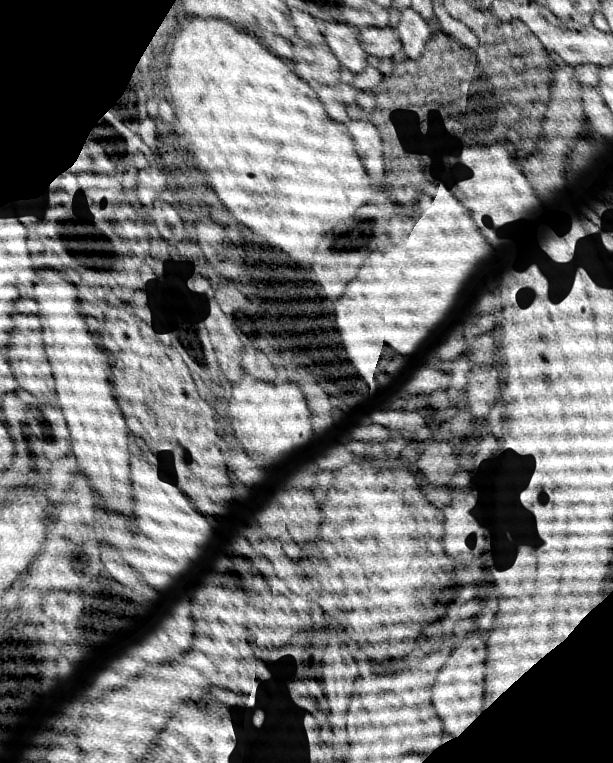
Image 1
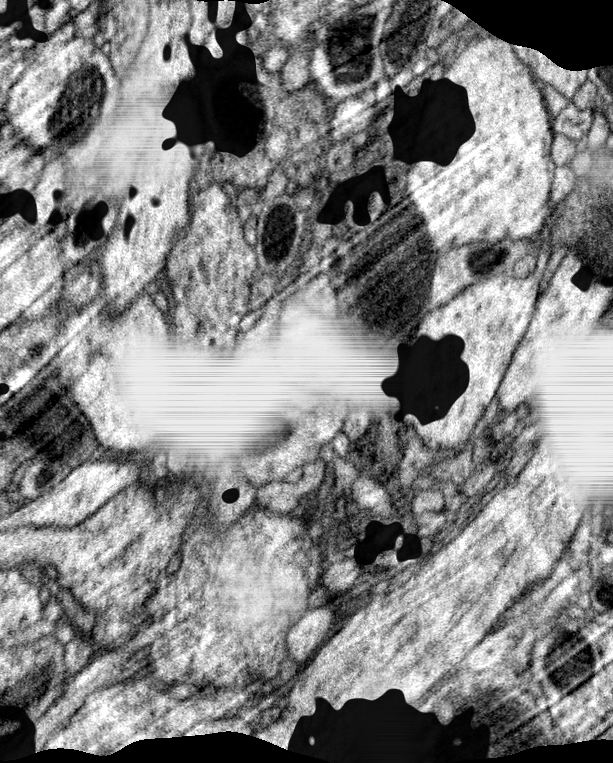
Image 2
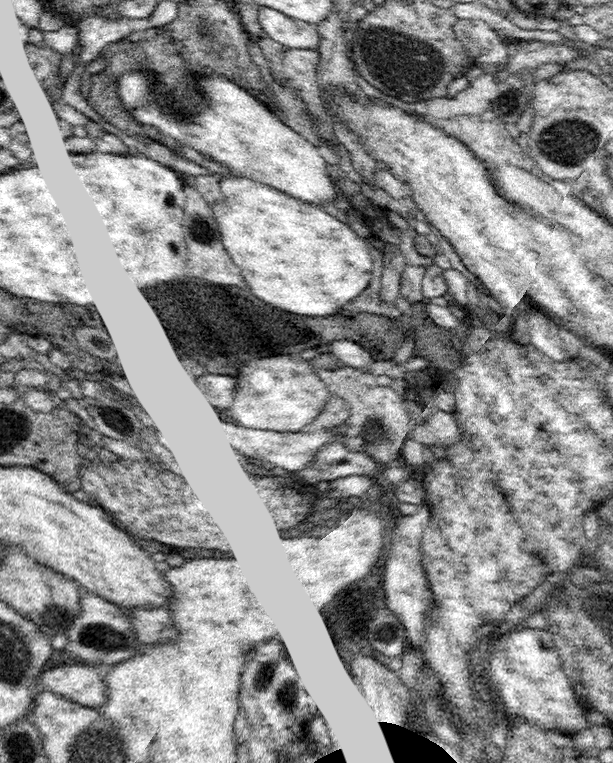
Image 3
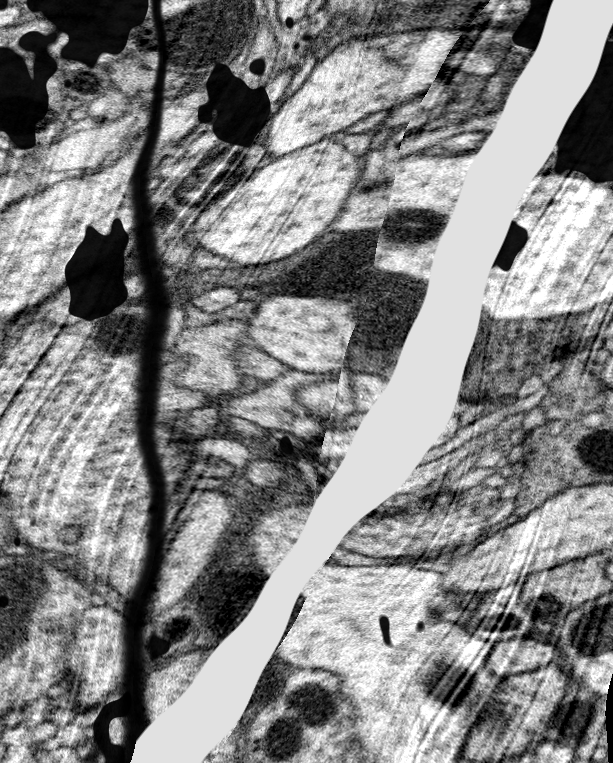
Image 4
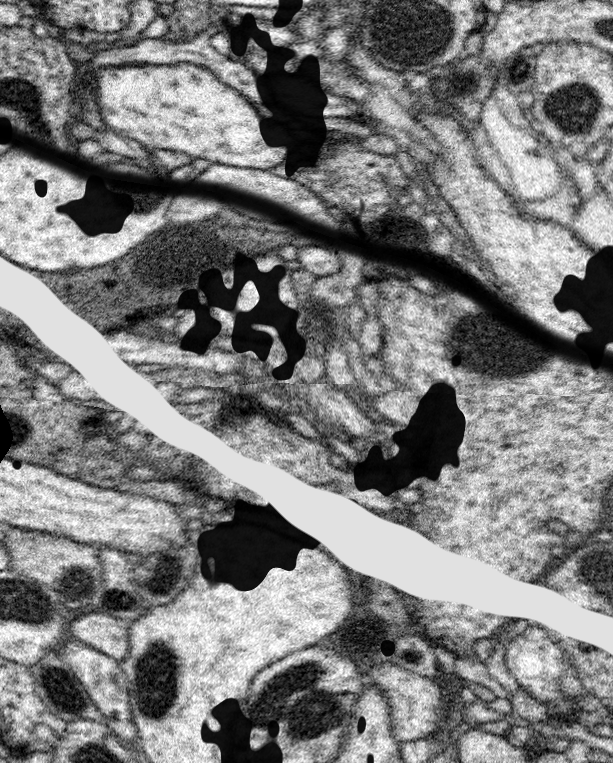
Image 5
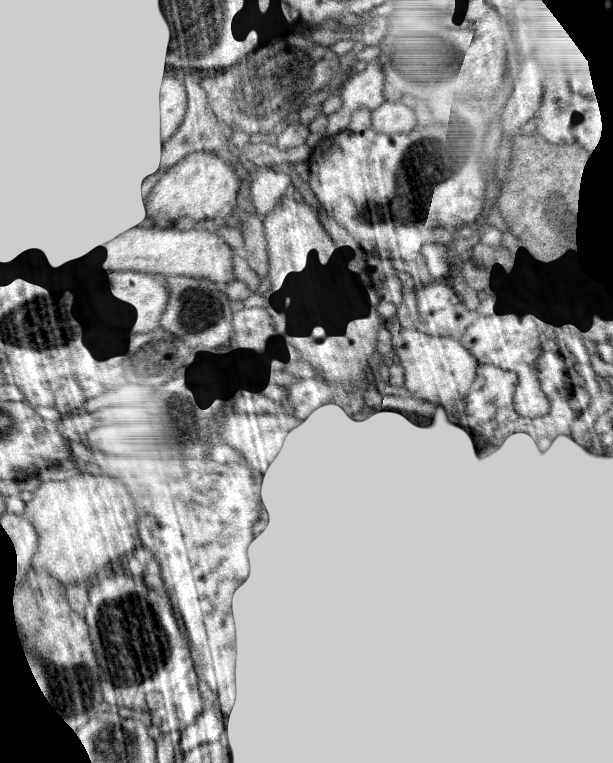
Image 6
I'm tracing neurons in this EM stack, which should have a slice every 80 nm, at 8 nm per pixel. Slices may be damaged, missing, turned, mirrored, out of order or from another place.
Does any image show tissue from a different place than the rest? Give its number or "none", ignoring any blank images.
6

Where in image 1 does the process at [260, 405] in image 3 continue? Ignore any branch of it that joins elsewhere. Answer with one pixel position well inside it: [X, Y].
[271, 424]

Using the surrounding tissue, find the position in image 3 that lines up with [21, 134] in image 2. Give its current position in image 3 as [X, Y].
[25, 722]

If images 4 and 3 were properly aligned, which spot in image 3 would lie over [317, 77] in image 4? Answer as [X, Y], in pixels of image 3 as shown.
[256, 105]

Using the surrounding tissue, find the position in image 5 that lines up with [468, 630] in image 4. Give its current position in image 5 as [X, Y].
[154, 617]

